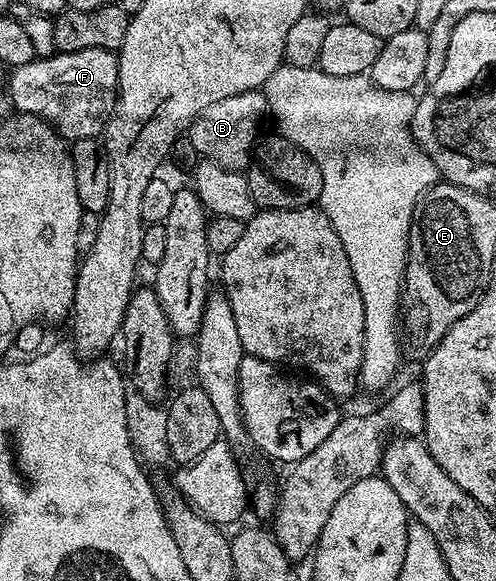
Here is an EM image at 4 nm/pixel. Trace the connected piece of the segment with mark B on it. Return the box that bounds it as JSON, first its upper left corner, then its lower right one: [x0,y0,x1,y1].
[187,91,266,170]

